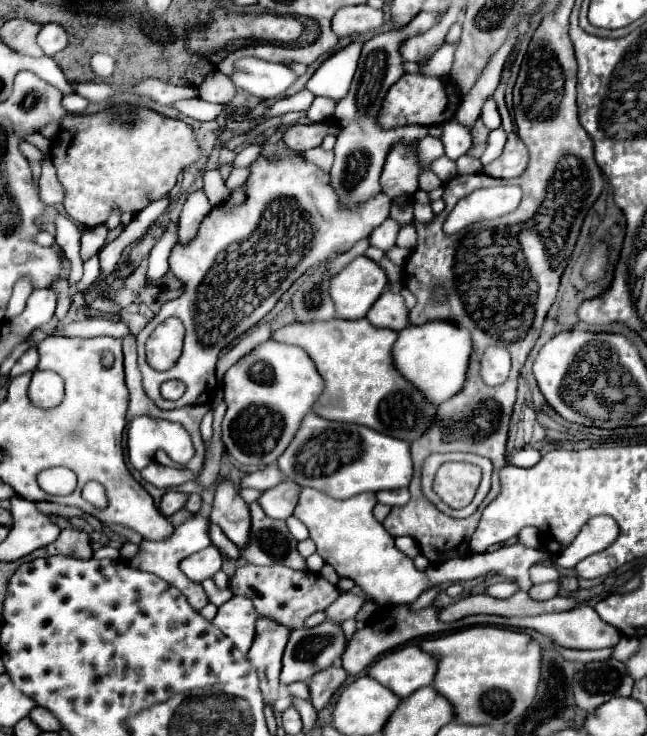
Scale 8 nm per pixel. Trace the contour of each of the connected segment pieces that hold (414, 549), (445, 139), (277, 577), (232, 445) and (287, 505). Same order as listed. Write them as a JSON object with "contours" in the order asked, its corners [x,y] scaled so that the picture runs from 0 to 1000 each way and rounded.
{"contours":[[[[611,731],[611,742],[626,750],[632,758],[641,758],[648,753],[648,742],[638,731]]],[[[703,160],[697,166],[685,168],[685,185],[682,193],[688,198],[688,209],[697,217],[706,217],[709,212],[722,209],[722,204],[728,201],[731,190],[728,190],[728,177],[716,168],[709,168]]],[[[388,766],[366,772],[363,783],[354,788],[354,799],[360,807],[388,813],[400,837],[419,840],[450,856],[465,853],[471,840],[502,829],[527,807],[524,799],[509,793],[496,780],[450,774],[444,769],[388,769]]],[[[425,462],[406,465],[345,511],[351,563],[345,568],[342,595],[351,614],[372,630],[413,633],[425,628],[444,611],[450,595],[456,595],[465,571],[484,557],[499,527],[499,514],[471,476]]],[[[440,652],[431,660],[410,666],[400,677],[400,685],[416,704],[444,707],[459,688],[462,666],[465,666],[462,658],[456,658],[453,652]]]]}

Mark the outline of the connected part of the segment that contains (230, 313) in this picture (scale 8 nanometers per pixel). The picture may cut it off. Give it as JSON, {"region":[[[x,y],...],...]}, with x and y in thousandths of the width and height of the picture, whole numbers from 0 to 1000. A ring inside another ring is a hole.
{"region":[[[400,212],[388,223],[388,239],[382,245],[382,274],[360,283],[357,288],[345,285],[345,280],[329,283],[317,299],[311,302],[304,323],[289,334],[270,334],[261,348],[264,370],[283,383],[283,399],[264,410],[258,410],[246,427],[221,446],[221,451],[212,457],[212,478],[215,478],[215,500],[221,508],[221,527],[227,538],[255,557],[283,554],[289,549],[323,549],[335,535],[335,514],[332,514],[332,495],[342,481],[360,462],[366,462],[372,454],[379,454],[388,443],[394,443],[410,427],[422,421],[434,399],[484,359],[493,359],[515,345],[536,342],[552,326],[573,321],[573,315],[595,302],[601,293],[604,269],[595,264],[586,264],[573,269],[570,274],[558,277],[555,283],[533,283],[524,277],[524,269],[518,258],[509,250],[509,236],[496,234],[487,223],[478,223],[468,217],[468,212],[428,212],[422,217]],[[261,429],[270,429],[286,443],[286,473],[277,486],[277,492],[258,503],[258,505],[240,505],[224,492],[224,465],[233,454],[233,448],[249,440],[249,435],[258,435]],[[258,516],[280,516],[289,524],[289,533],[280,543],[255,543],[246,533],[249,522]]]}

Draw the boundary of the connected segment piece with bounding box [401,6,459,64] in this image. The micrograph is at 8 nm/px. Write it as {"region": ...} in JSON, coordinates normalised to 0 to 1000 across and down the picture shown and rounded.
{"region":[[[697,8],[691,14],[691,19],[657,46],[632,52],[623,63],[620,63],[620,73],[629,84],[641,84],[641,87],[654,87],[660,84],[688,57],[688,46],[694,43],[694,35],[706,30],[709,22],[709,11]]]}

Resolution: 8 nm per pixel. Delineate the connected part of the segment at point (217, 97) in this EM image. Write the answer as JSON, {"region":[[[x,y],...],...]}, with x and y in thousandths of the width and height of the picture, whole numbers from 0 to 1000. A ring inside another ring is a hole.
{"region":[[[332,98],[317,106],[317,111],[308,117],[308,133],[320,139],[348,141],[366,128],[366,117],[342,98]]]}

